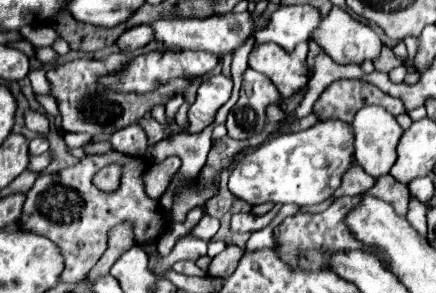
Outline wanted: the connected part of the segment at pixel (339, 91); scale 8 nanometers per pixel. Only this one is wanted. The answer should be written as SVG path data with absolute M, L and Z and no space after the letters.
M336 80L316 100L312 112L318 120L340 118L352 122L352 116L366 104L384 106L392 116L406 112L400 100L384 94L380 88L364 80Z

